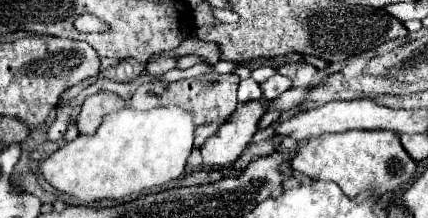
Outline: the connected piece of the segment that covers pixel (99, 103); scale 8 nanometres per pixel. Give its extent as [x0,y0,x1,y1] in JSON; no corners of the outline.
[78,93,126,135]

